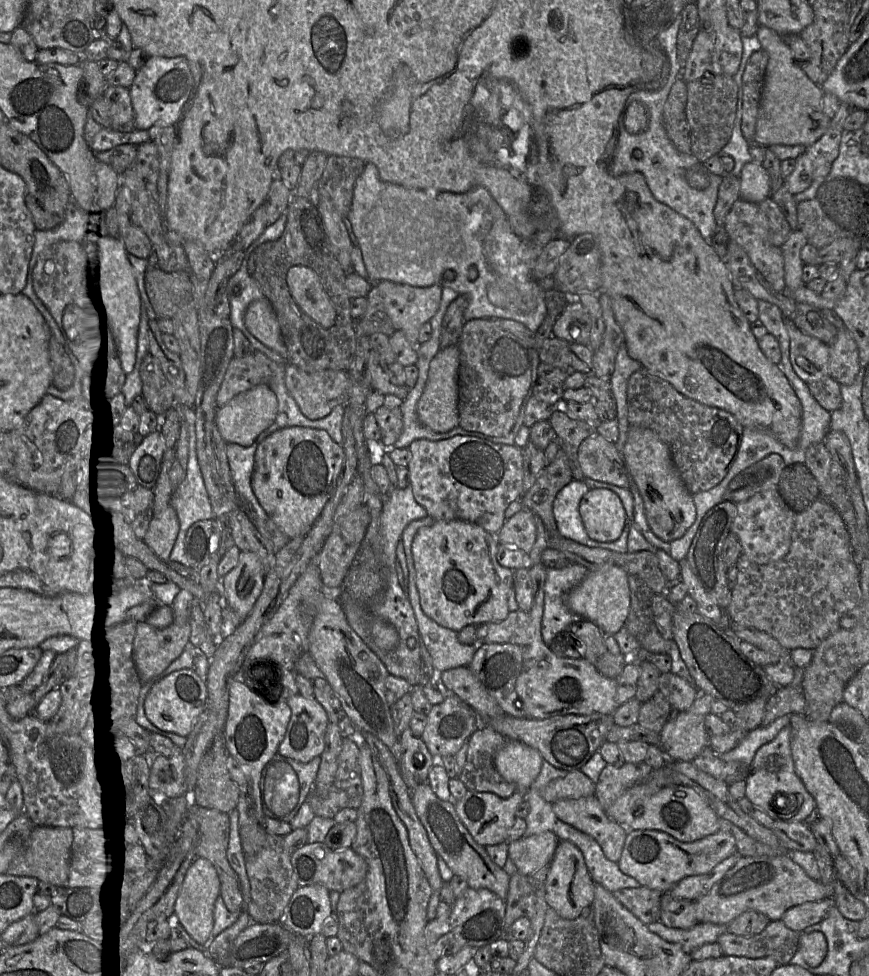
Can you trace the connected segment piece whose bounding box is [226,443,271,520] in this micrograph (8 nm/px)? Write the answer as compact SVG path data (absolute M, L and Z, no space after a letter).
M235 443L226 444L226 453L236 493L241 500L250 503L255 514L263 520L271 520L255 496L251 478L254 469L254 456L259 443L244 447Z

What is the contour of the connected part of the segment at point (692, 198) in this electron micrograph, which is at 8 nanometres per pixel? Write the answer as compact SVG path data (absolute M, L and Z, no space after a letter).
M674 63L663 88L656 91L640 90L629 96L628 105L630 102L639 102L646 106L650 116L649 124L644 132L631 134L625 129L623 119L619 119L618 143L609 164L609 171L615 176L632 172L643 174L654 198L690 220L711 245L711 239L718 228L714 208L724 177L709 174L710 185L703 190L692 188L685 179L688 169L704 165L691 150L690 126L686 116L687 86L682 79L678 79L679 76L679 65Z

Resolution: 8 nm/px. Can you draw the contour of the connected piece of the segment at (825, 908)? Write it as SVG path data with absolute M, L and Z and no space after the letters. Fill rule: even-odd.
M833 897L821 901L805 902L788 909L781 920L791 930L802 933L808 926L823 921L833 906L836 906Z

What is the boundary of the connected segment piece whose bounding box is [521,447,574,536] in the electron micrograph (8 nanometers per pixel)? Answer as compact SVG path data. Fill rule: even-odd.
M560 447L555 459L544 467L534 485L521 497L523 509L538 515L550 536L558 534L553 512L554 500L573 479L567 455Z

